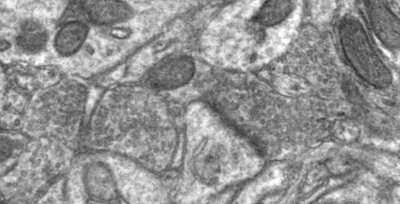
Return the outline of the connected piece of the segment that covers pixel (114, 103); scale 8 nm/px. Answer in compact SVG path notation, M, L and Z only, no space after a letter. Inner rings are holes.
M139 83L106 89L92 112L87 130L81 127L81 150L111 151L127 156L158 175L170 169L177 146L177 131L169 117L167 102Z

